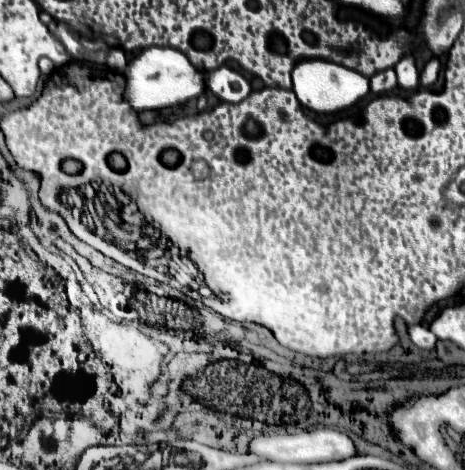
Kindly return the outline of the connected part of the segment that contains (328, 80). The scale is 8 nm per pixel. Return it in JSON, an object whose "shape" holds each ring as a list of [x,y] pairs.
{"shape":[[[303,60],[293,68],[293,92],[303,108],[317,114],[335,114],[355,106],[369,94],[369,80],[335,62],[325,60]]]}

